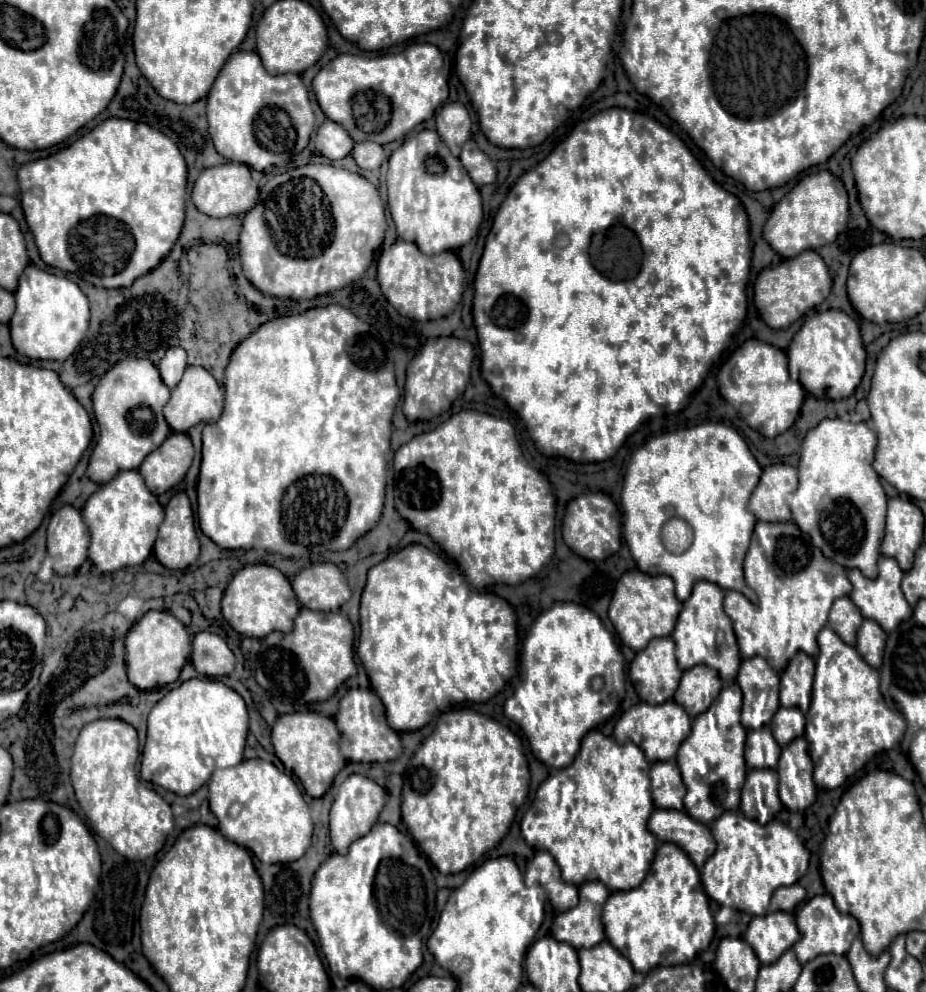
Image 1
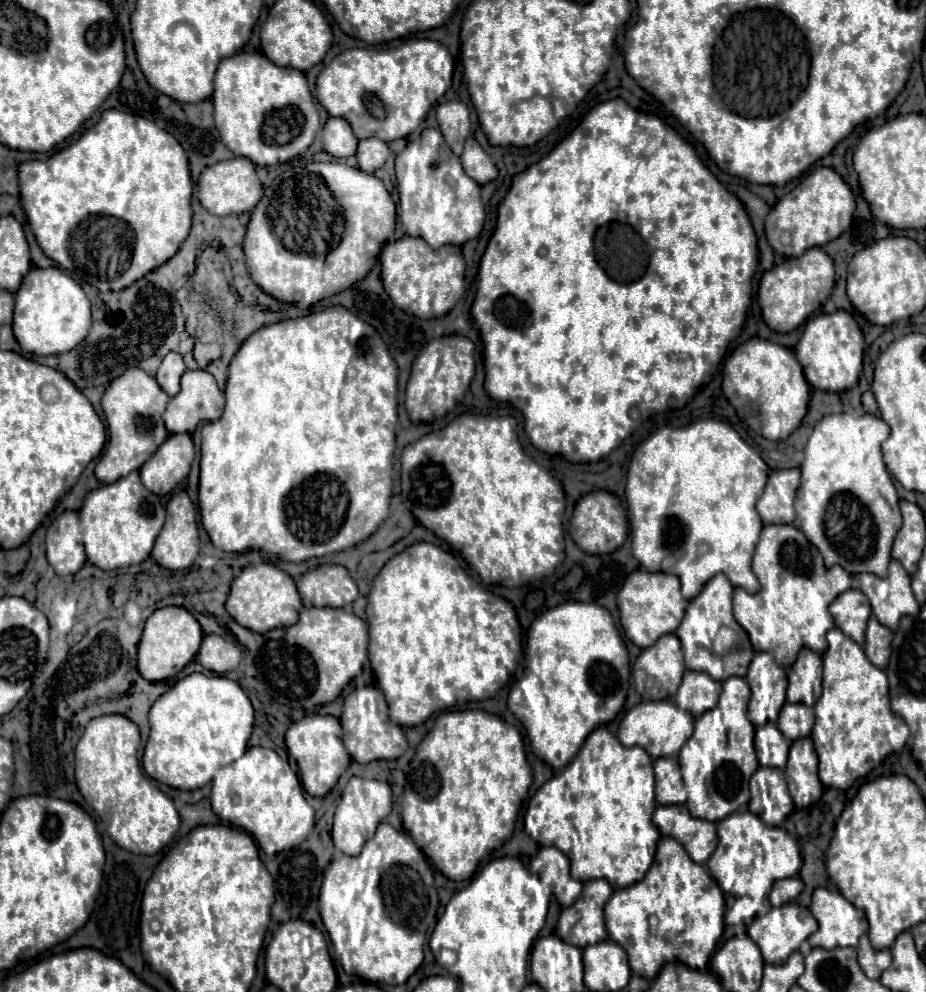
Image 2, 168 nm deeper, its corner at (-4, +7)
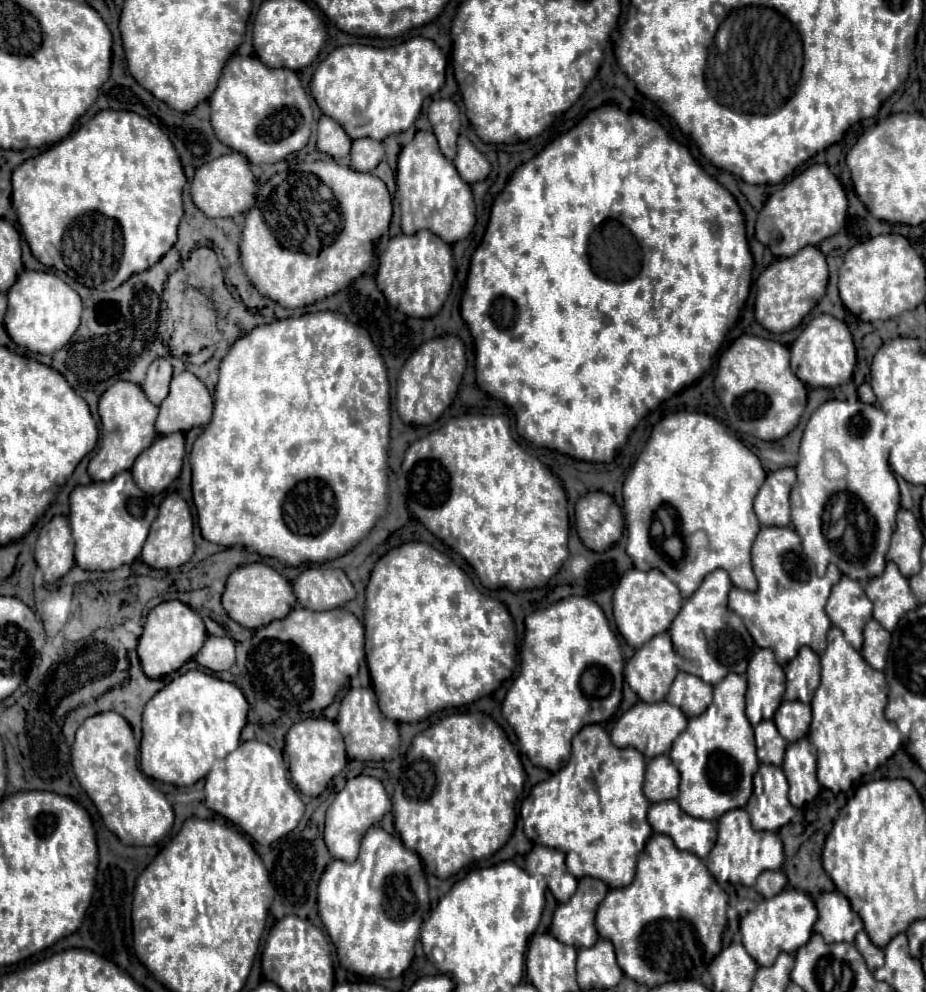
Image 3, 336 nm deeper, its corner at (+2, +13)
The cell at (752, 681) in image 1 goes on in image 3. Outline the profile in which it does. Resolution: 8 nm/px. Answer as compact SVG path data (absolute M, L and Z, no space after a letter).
M762 648L750 660L746 670L748 692L746 692L746 716L752 726L774 716L782 704L786 690L786 678L782 666L774 660L774 652Z

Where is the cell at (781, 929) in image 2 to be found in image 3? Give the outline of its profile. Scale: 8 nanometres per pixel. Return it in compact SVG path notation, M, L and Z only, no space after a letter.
M786 888L774 898L764 898L752 912L748 912L740 920L742 944L760 966L772 966L774 958L780 952L796 954L796 950L810 940L816 920L818 920L818 910L814 906L814 900L802 890Z

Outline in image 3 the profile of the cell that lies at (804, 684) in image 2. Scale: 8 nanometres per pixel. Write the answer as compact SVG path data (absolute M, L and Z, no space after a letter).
M808 646L800 648L796 658L784 666L786 672L786 700L810 702L820 682L820 658Z

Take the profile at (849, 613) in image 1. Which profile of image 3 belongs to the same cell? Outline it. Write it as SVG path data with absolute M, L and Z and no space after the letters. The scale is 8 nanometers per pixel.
M842 576L840 582L832 586L826 614L830 616L832 624L844 632L846 640L856 650L860 650L864 624L872 618L872 602L866 598L862 584L858 580Z

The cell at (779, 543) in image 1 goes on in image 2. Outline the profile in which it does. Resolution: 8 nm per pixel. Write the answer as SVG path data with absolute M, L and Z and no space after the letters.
M766 524L762 528L752 572L762 586L760 592L746 594L742 588L734 590L734 618L748 632L752 648L770 652L782 668L790 668L802 648L824 654L828 646L826 632L834 628L828 606L840 592L852 586L852 576L842 566L826 568L820 550L792 524Z

